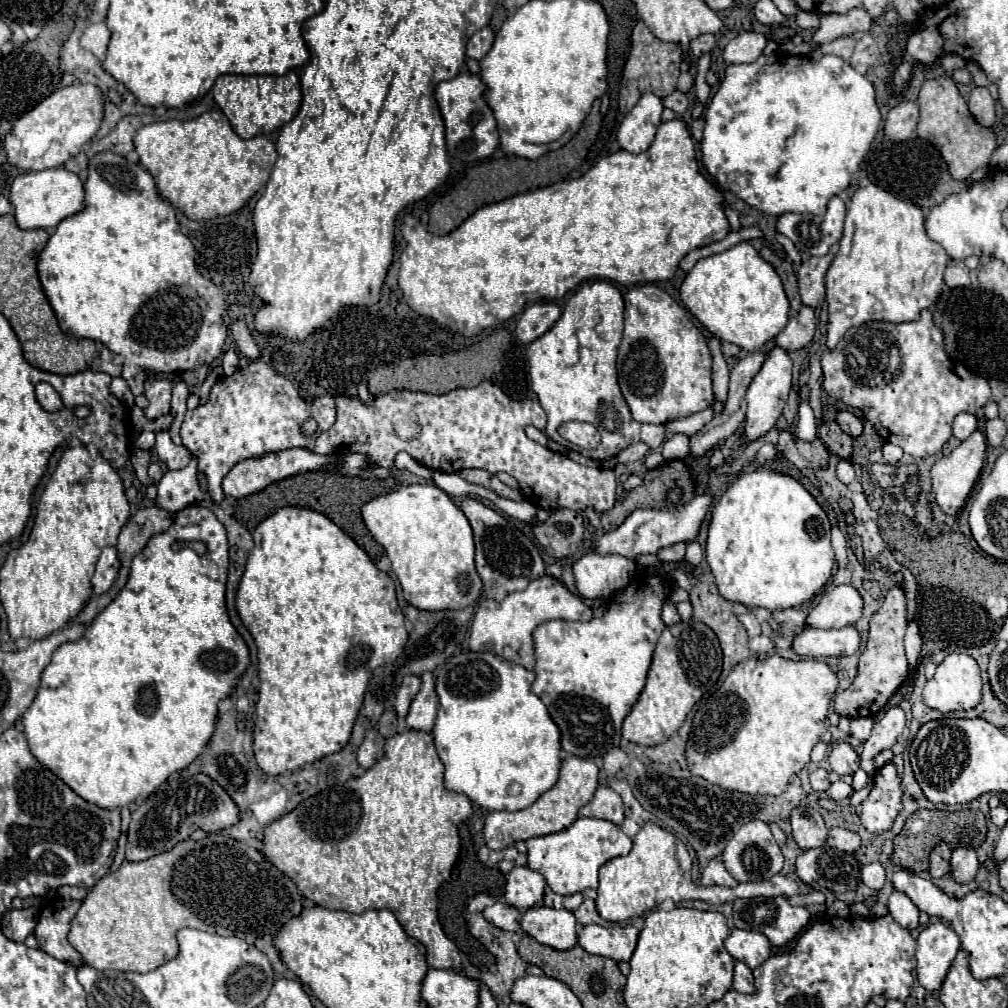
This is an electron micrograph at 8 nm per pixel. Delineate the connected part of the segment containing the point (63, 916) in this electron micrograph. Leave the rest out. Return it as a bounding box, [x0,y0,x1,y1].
[34,900,84,968]

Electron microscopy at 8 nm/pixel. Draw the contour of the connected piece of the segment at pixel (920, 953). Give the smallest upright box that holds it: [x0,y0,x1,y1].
[916,924,960,992]

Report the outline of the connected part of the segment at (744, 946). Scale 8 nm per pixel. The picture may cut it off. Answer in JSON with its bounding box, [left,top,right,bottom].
[724,928,772,970]

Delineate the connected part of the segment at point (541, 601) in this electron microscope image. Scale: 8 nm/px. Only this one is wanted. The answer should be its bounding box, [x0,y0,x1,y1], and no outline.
[468,576,592,670]

